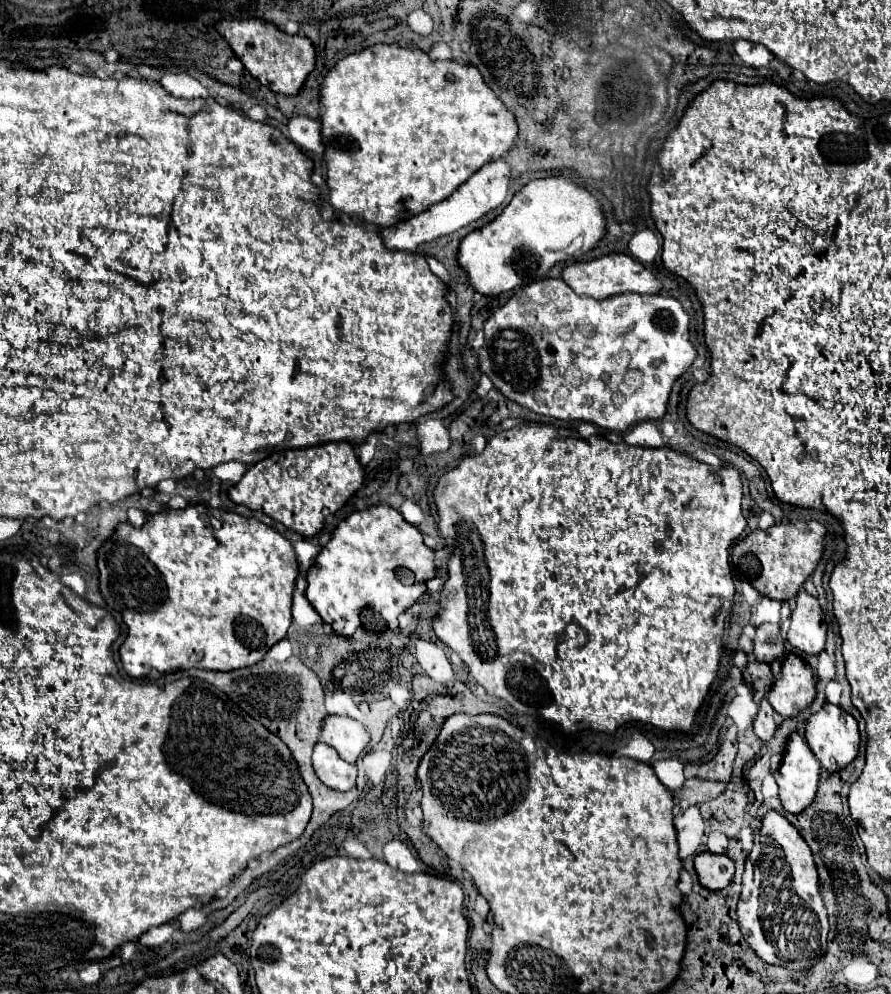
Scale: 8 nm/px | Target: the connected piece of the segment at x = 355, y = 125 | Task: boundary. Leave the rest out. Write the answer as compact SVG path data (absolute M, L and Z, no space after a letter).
M377 43L373 47L359 51L359 53L351 53L347 57L343 57L327 73L327 77L323 81L321 105L327 109L321 119L321 125L323 125L323 141L325 141L325 149L327 149L325 157L327 157L327 167L329 167L327 185L331 191L331 205L335 211L341 211L345 215L361 215L361 217L365 217L367 223L377 225L381 229L389 227L397 221L409 219L409 217L425 211L429 205L447 199L461 183L465 183L485 163L503 157L511 149L511 145L517 137L515 117L511 115L511 111L507 111L507 107L503 107L503 103L497 99L497 95L483 83L483 77L479 75L479 71L473 65L459 65L455 61L431 61L425 51L407 49L407 47L399 47L399 45Z

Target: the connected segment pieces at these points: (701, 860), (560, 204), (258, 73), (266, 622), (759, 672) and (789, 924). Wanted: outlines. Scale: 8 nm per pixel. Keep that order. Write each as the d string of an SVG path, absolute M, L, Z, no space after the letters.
M709 851L695 857L695 871L699 883L711 891L725 889L735 877L735 865L727 855L715 855Z
M563 175L531 179L499 217L461 241L459 265L471 277L475 291L501 295L543 279L555 263L593 251L605 233L603 209L585 187Z
M261 19L221 21L217 29L231 45L235 57L241 59L245 69L273 93L295 95L303 87L307 75L315 69L315 47L307 37L281 33L275 25Z
M189 505L189 507L185 507L185 509L169 509L169 507L165 507L163 511L159 511L159 513L155 513L155 515L149 515L149 521L147 521L141 529L131 527L131 523L121 523L121 525L115 529L113 537L99 549L99 589L101 589L101 593L103 593L105 601L107 601L107 605L113 607L113 609L117 609L117 611L123 615L123 621L125 621L127 627L129 627L129 635L127 635L125 643L121 645L121 651L119 651L119 653L121 653L123 667L125 667L125 671L127 671L131 677L147 677L147 675L151 673L151 669L157 669L159 673L173 673L173 671L177 671L177 669L191 669L191 667L195 667L195 669L213 669L213 671L233 671L233 669L243 669L243 667L251 667L251 665L259 663L259 661L265 657L265 653L267 653L277 641L281 641L281 639L287 635L287 629L289 629L289 625L291 625L291 597L293 597L293 589L295 589L295 579L297 579L297 575L299 575L297 555L295 555L295 549L293 549L293 545L291 545L289 539L285 539L283 535L279 535L273 527L267 527L265 523L257 521L255 517L241 517L241 515L237 515L237 513L223 511L223 509L209 509L209 507L205 507L205 505Z
M759 661L747 663L747 667L743 671L743 677L745 677L745 685L751 689L753 699L757 703L767 697L767 693L771 691L771 687L775 683L771 667L767 663L759 663Z
M769 811L763 817L761 829L755 833L755 847L745 863L743 891L737 905L737 921L743 939L767 965L785 967L791 971L807 971L827 951L827 933L829 933L827 909L823 907L823 899L819 893L819 879L811 849L807 847L799 831L777 811Z

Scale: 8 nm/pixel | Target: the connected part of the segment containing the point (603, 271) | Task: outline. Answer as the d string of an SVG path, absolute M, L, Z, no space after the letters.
M609 253L599 259L591 261L581 261L581 263L571 263L563 269L561 275L567 285L577 293L577 295L589 295L593 299L605 299L609 295L633 291L633 293L659 293L661 291L661 281L647 269L643 267L637 259L625 253Z

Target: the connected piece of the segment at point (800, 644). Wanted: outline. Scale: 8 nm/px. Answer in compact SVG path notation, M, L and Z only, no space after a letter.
M803 589L795 597L795 609L791 613L791 627L787 631L787 641L809 655L819 655L825 649L827 625L823 625L823 611L819 601L807 595Z

